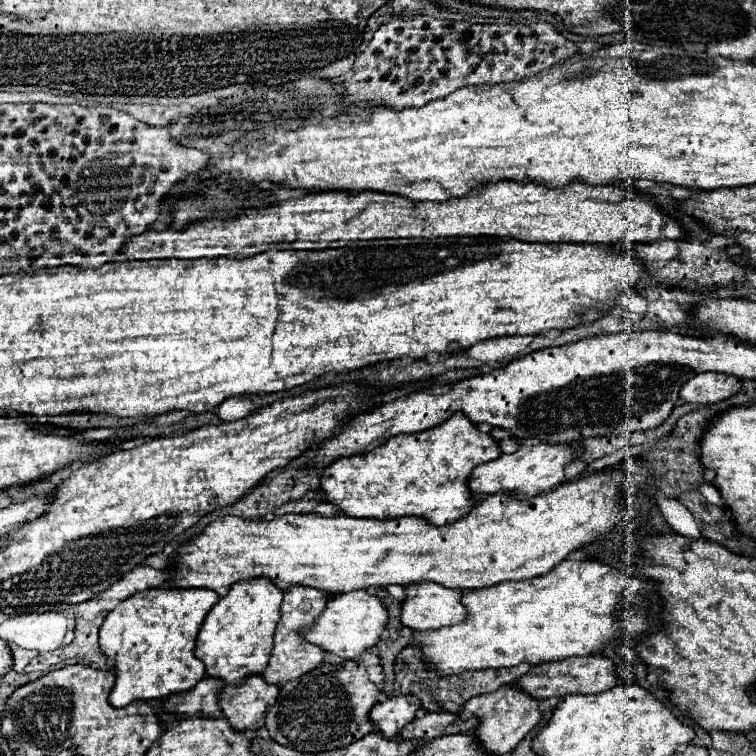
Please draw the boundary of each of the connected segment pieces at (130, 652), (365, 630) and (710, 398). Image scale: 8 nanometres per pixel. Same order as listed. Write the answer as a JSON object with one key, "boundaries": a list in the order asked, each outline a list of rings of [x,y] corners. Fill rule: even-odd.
{"boundaries":[[[[169,586],[169,588],[149,588],[145,594],[133,594],[133,598],[125,598],[125,602],[117,606],[117,610],[111,610],[105,616],[105,622],[99,630],[101,632],[99,646],[105,652],[105,656],[113,658],[117,674],[113,692],[109,696],[111,706],[123,708],[133,700],[163,698],[193,688],[205,676],[205,664],[195,656],[195,640],[207,612],[213,608],[217,600],[219,600],[217,592],[211,590]]],[[[355,590],[337,594],[327,602],[325,612],[317,618],[317,622],[305,630],[305,640],[321,646],[327,652],[333,652],[347,660],[359,660],[365,650],[371,650],[381,640],[381,634],[387,628],[387,608],[383,600],[371,596],[367,590]]],[[[703,372],[691,378],[683,388],[681,388],[681,400],[707,406],[715,404],[721,400],[727,400],[729,396],[737,394],[741,390],[741,380],[733,378],[729,374],[719,374],[719,372]]]]}

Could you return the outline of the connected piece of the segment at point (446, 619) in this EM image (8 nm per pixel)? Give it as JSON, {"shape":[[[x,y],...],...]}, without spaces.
{"shape":[[[435,582],[411,584],[403,600],[401,622],[419,632],[461,624],[467,618],[461,596],[463,590],[443,588]]]}

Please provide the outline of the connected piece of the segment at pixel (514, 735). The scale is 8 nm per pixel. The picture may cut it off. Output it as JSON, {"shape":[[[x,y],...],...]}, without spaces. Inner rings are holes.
{"shape":[[[509,684],[503,686],[501,690],[495,690],[493,694],[479,694],[477,698],[465,702],[461,718],[471,718],[471,716],[477,716],[481,720],[475,734],[477,740],[483,744],[483,748],[493,754],[509,754],[539,724],[543,712],[539,710],[539,700],[535,700],[529,694],[523,694],[519,686]]]}

